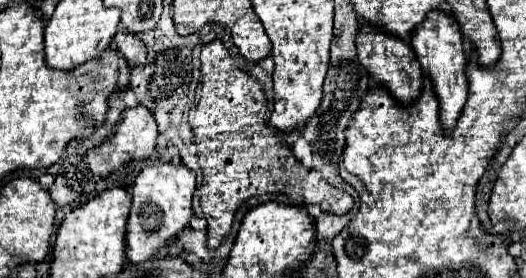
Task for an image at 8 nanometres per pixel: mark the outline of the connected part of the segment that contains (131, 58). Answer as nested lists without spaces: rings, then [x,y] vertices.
[[[118,31],[114,35],[114,45],[124,55],[124,59],[130,65],[130,69],[144,67],[144,63],[146,63],[146,47],[138,37],[134,37],[128,31]]]

